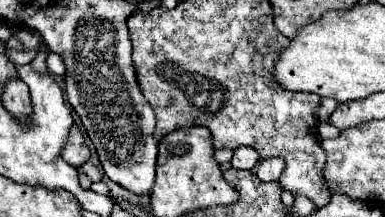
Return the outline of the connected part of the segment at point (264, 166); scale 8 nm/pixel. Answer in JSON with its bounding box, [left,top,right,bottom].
[255,158,285,182]

